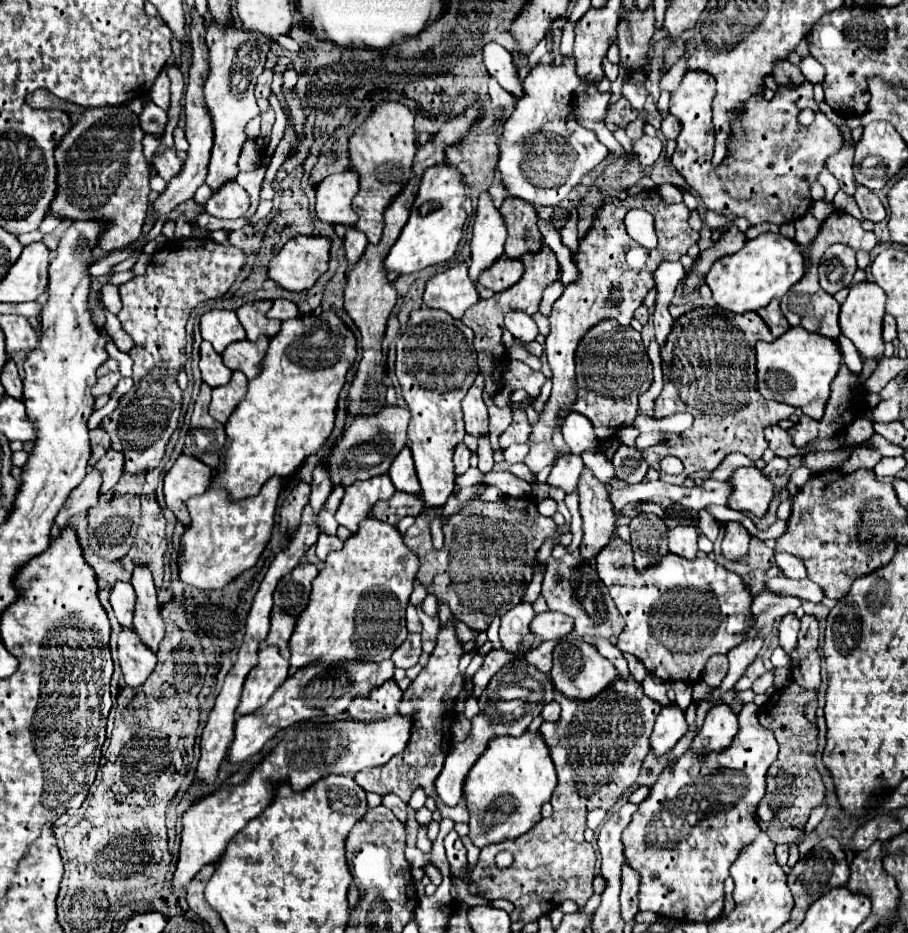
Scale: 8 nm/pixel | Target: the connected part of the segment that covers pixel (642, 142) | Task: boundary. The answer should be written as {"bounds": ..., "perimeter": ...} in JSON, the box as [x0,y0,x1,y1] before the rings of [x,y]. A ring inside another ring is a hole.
{"bounds":[634,135,662,167],"perimeter":[[[644,135],[642,139],[634,141],[634,151],[638,155],[638,161],[642,167],[652,165],[660,155],[662,155],[662,141],[658,137],[648,137]]]}

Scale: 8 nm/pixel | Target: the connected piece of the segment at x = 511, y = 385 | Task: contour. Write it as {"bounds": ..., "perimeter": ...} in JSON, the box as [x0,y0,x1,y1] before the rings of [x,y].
{"bounds":[504,361,546,399],"perimeter":[[[510,361],[506,373],[504,373],[504,385],[510,391],[516,389],[524,389],[528,393],[530,399],[536,399],[540,395],[540,389],[544,385],[546,377],[542,373],[532,371],[528,365],[524,365],[522,361]]]}

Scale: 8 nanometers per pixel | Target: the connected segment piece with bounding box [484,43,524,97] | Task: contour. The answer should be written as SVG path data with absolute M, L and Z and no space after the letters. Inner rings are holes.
M488 43L484 47L484 65L488 67L490 75L514 97L524 95L522 81L518 77L518 67L512 61L512 53L506 51L498 43Z

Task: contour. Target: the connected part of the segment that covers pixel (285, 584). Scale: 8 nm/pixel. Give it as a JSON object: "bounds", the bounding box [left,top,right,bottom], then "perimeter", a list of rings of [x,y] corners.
{"bounds":[274,563,318,617],"perimeter":[[[312,563],[296,565],[288,575],[284,575],[274,591],[274,605],[292,617],[298,617],[306,605],[312,591],[312,579],[318,575],[318,567]]]}

